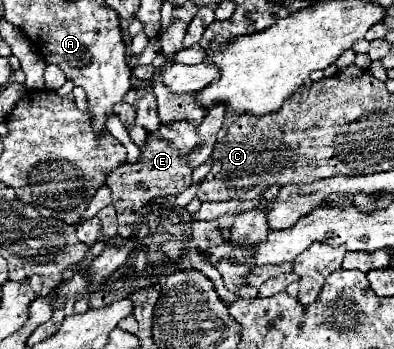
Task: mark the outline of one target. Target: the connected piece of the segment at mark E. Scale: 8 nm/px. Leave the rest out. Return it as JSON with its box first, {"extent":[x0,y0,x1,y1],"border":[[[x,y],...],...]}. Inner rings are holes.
{"extent":[106,121,200,237],"border":[[[174,121],[170,127],[162,125],[158,133],[148,135],[148,143],[142,149],[138,163],[134,165],[124,163],[108,175],[106,185],[112,189],[112,199],[117,213],[117,233],[120,237],[131,237],[134,233],[134,226],[141,217],[138,209],[144,208],[144,205],[148,205],[158,197],[174,197],[192,183],[188,153],[198,145],[200,137],[196,127],[186,121]]]}

